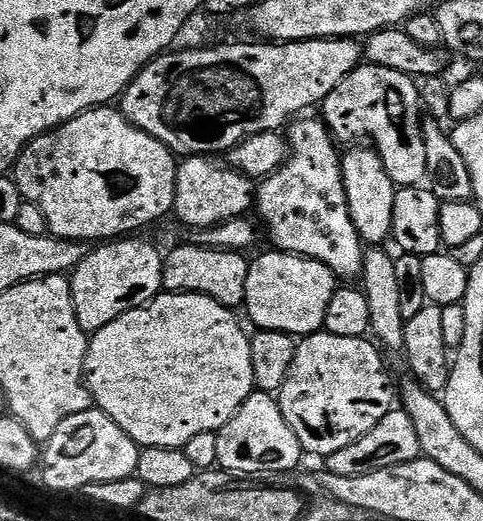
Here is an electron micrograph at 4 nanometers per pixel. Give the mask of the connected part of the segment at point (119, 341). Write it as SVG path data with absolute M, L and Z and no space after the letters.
M161 292L156 298L146 302L144 306L138 306L121 316L117 316L117 320L105 324L105 328L90 335L87 344L83 372L92 403L101 412L105 412L105 416L109 416L109 420L113 420L113 424L117 424L117 428L124 430L141 448L177 448L181 450L185 444L189 444L189 440L193 440L193 436L201 436L201 432L209 432L210 430L219 431L238 412L243 401L255 390L251 339L248 331L243 331L242 324L235 319L235 314L236 311L232 307L223 306L217 300L204 294Z

